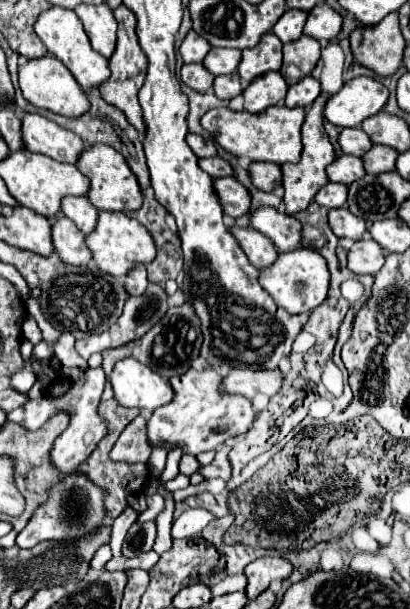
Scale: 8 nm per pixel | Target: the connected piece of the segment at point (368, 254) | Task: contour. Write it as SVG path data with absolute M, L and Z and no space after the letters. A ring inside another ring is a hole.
M361 238L349 250L349 270L355 274L377 274L385 264L383 248L373 238Z

